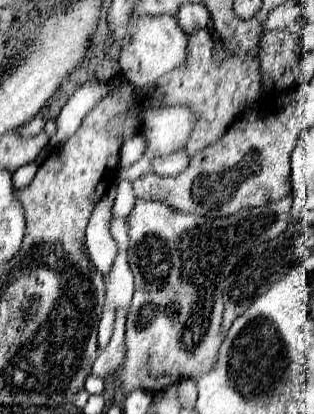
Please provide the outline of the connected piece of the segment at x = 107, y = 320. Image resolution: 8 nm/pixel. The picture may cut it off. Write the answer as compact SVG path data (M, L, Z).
M105 309L99 321L99 349L107 347L111 339L111 329L113 329L113 309Z

